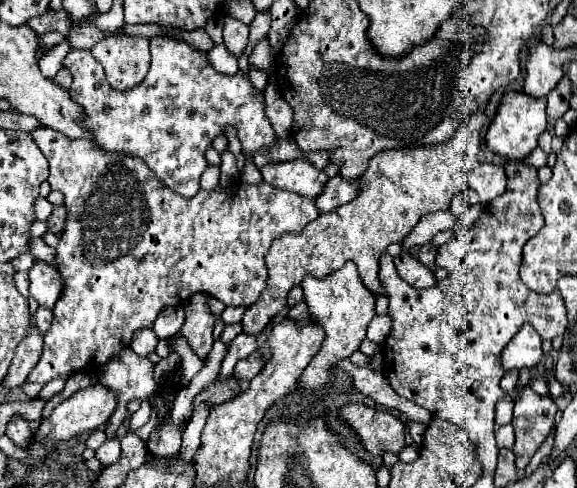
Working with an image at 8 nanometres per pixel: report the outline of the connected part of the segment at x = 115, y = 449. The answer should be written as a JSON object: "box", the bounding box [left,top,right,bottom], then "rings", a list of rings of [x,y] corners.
{"box":[95,437,121,466],"rings":[[[118,437],[106,440],[100,448],[95,451],[95,456],[104,466],[110,466],[120,459],[121,447]]]}

